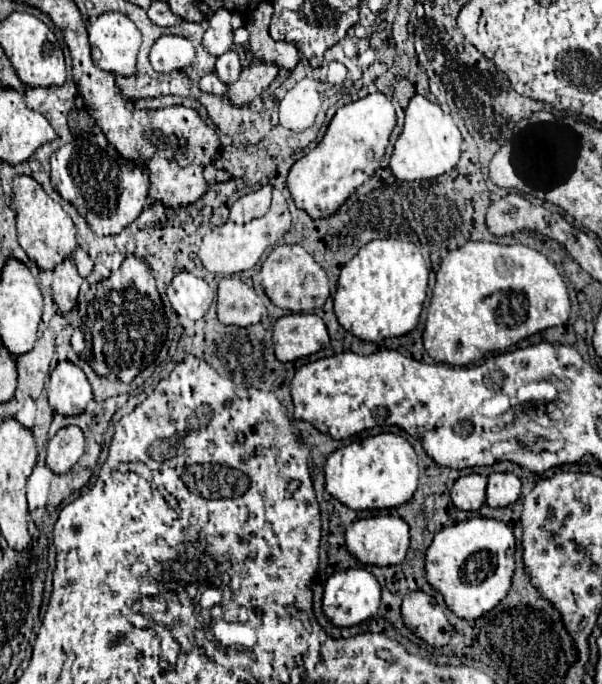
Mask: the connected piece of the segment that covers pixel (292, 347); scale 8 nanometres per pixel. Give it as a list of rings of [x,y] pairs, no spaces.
[[[288,314],[274,324],[274,352],[280,362],[292,362],[330,344],[326,324],[316,314]]]

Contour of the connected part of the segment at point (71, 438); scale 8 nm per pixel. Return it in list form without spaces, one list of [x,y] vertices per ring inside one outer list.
[[[64,426],[48,440],[46,464],[52,472],[64,474],[68,472],[84,454],[86,442],[84,434],[78,426]]]

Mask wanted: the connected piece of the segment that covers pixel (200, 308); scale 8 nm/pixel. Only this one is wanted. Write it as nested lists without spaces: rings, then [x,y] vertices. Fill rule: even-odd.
[[[178,272],[168,286],[168,300],[178,316],[200,320],[208,312],[214,292],[202,278],[190,272]]]

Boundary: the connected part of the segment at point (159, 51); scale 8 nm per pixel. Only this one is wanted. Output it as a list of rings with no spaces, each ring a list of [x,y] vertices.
[[[160,36],[150,50],[150,64],[156,72],[174,72],[190,66],[194,46],[184,36]]]

